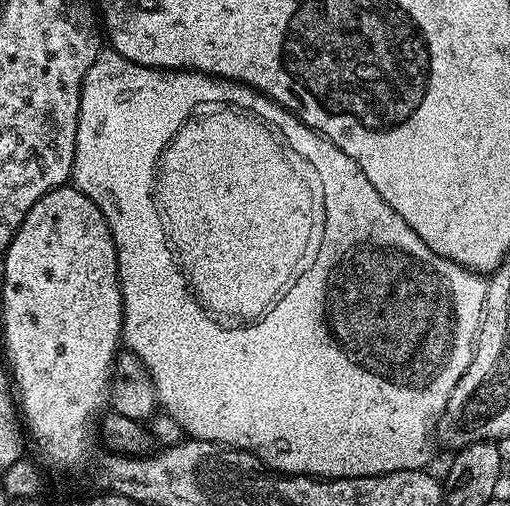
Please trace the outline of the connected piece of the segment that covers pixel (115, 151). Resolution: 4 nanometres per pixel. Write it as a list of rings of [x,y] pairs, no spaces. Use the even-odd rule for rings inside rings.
[[[106,49],[103,50],[102,54],[96,57],[96,61],[88,69],[88,73],[84,78],[82,78],[82,92],[80,93],[80,113],[78,114],[78,128],[76,129],[76,153],[74,154],[72,183],[73,186],[77,187],[80,193],[84,193],[84,197],[88,197],[88,201],[92,201],[92,205],[96,205],[100,209],[100,213],[106,218],[106,224],[112,233],[112,241],[116,245],[118,280],[120,281],[120,289],[122,290],[122,343],[124,344],[125,350],[136,353],[136,357],[140,357],[140,361],[144,361],[144,365],[148,369],[148,373],[154,382],[154,388],[158,394],[158,402],[161,410],[165,412],[165,414],[176,417],[176,421],[180,421],[180,425],[186,430],[189,438],[203,439],[209,443],[221,443],[223,447],[232,447],[236,451],[246,451],[249,455],[253,455],[257,462],[269,468],[271,472],[281,473],[286,477],[291,475],[308,475],[319,479],[351,479],[352,477],[368,477],[369,475],[387,475],[388,473],[396,473],[397,471],[421,471],[431,466],[429,464],[430,439],[432,443],[432,432],[435,430],[438,416],[441,415],[443,409],[448,405],[448,397],[452,393],[452,389],[456,389],[460,377],[464,377],[464,373],[468,369],[468,365],[474,356],[474,346],[478,344],[478,331],[482,328],[482,310],[486,304],[487,280],[483,278],[479,272],[470,271],[467,267],[462,267],[458,263],[453,263],[451,259],[446,259],[444,256],[435,253],[432,249],[428,249],[428,245],[424,245],[424,241],[420,241],[418,234],[410,228],[408,221],[404,221],[404,217],[400,217],[400,213],[396,213],[396,209],[392,209],[392,205],[388,205],[388,201],[384,201],[384,197],[380,197],[380,193],[376,193],[376,189],[372,189],[372,181],[362,178],[360,165],[356,165],[356,161],[352,157],[348,157],[344,153],[344,149],[332,145],[332,141],[325,139],[319,131],[313,131],[311,127],[304,125],[302,121],[297,119],[291,111],[286,111],[279,103],[272,101],[267,95],[262,95],[260,92],[255,91],[254,88],[250,87],[247,83],[237,83],[231,79],[219,79],[217,75],[202,75],[198,71],[165,71],[159,67],[136,65],[132,61],[128,61],[120,53],[113,51],[113,49]],[[201,103],[225,105],[227,108],[241,109],[243,112],[257,117],[261,122],[272,128],[274,134],[282,140],[287,151],[299,155],[304,161],[308,161],[308,165],[312,165],[312,169],[316,169],[316,173],[322,182],[322,210],[326,217],[324,225],[322,226],[322,240],[320,241],[320,249],[323,251],[323,254],[318,255],[318,263],[316,264],[315,271],[310,271],[310,291],[304,295],[302,301],[290,303],[290,311],[286,311],[286,313],[271,313],[268,325],[250,327],[245,333],[216,333],[214,324],[216,324],[218,319],[212,317],[211,312],[199,303],[198,296],[194,294],[187,280],[186,273],[182,270],[175,256],[170,236],[166,233],[166,225],[162,221],[162,212],[158,210],[156,202],[156,176],[158,173],[158,163],[162,160],[162,154],[166,151],[166,147],[171,141],[172,133],[180,130],[180,128],[188,122],[191,116],[197,112],[194,110],[196,110]]]

